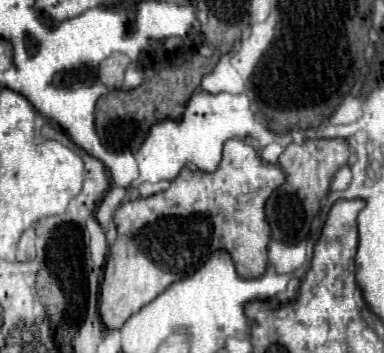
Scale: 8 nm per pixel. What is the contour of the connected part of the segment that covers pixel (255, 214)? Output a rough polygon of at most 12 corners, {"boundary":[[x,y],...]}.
{"boundary":[[244,140],[216,172],[124,202],[100,288],[118,330],[226,250],[268,266],[268,196],[284,182]]}

